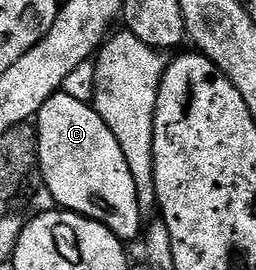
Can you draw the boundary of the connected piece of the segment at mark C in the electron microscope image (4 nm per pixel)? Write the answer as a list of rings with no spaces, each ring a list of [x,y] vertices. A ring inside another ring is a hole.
[[[62,89],[41,105],[37,116],[38,174],[58,206],[105,225],[119,239],[138,240],[145,217],[139,210],[137,185],[129,173],[129,161],[113,137],[113,129],[90,102],[69,96]]]

